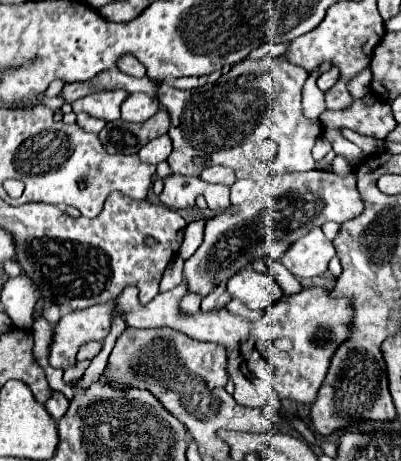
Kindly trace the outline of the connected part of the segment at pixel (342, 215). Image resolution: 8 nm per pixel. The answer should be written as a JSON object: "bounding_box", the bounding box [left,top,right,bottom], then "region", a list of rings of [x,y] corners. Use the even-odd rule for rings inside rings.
{"bounding_box":[185,170,361,298],"region":[[[309,170],[309,172],[295,172],[295,174],[281,174],[269,180],[269,188],[261,190],[261,194],[245,202],[241,206],[229,206],[221,214],[213,216],[205,224],[205,238],[201,246],[195,250],[191,258],[185,260],[185,282],[187,282],[187,292],[195,292],[201,298],[209,296],[219,284],[227,284],[231,276],[241,272],[243,268],[251,268],[251,260],[257,258],[271,258],[271,260],[281,260],[283,254],[289,250],[289,246],[305,236],[313,226],[321,226],[327,220],[333,222],[347,222],[353,220],[361,214],[361,194],[357,190],[357,180],[353,174],[349,176],[337,176],[329,170]]]}

